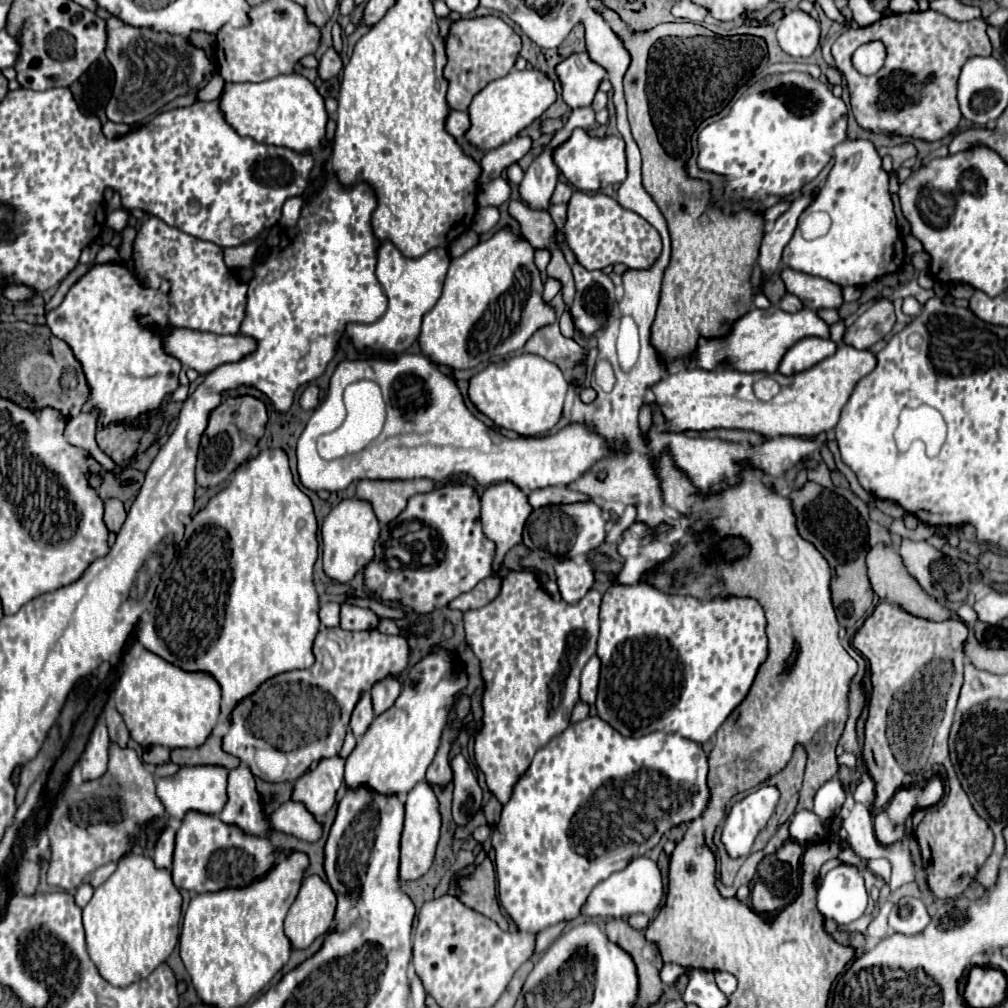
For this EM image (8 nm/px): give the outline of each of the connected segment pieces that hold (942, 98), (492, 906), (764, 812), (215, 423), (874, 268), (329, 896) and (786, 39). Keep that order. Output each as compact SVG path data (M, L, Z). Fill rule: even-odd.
M932 9L882 17L870 27L842 33L832 45L834 63L848 83L850 105L858 125L872 133L898 133L900 137L922 139L928 143L944 139L962 119L956 101L956 85L962 65L970 57L986 57L990 53L992 45L982 19L960 23ZM870 41L884 43L886 59L878 73L866 77L854 69L852 55L860 45Z
M488 857L482 861L482 865L476 867L476 871L470 877L460 879L460 887L462 887L460 899L464 901L464 905L468 905L468 907L476 909L478 913L490 917L502 929L504 929L504 925L508 925L502 911L500 911L498 899L496 899L494 865Z
M762 783L752 789L750 795L732 805L730 813L722 821L720 843L726 853L736 857L746 857L756 841L756 835L766 827L780 799L780 791L774 785Z
M228 397L224 399L224 405L212 413L208 429L204 431L200 453L198 453L198 465L196 465L196 481L200 487L216 487L224 483L234 469L240 467L242 461L246 461L256 447L258 439L264 435L266 425L266 407L262 401L254 397Z
M844 141L834 149L834 167L826 185L816 195L808 211L826 211L832 217L832 227L822 239L806 241L796 229L790 243L784 247L782 261L800 273L824 277L842 287L866 287L874 279L894 273L904 261L904 243L898 233L894 205L888 191L888 173L882 169L882 159L876 147L866 141Z
M318 875L306 877L284 921L284 933L290 939L292 947L310 947L316 937L324 935L330 929L334 911L336 895L332 893L332 887Z
M794 9L782 17L778 43L792 57L810 57L820 41L820 25L808 13Z

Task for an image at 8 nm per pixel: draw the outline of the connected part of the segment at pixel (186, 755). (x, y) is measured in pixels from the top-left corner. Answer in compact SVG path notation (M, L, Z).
M220 725L214 729L214 733L208 737L208 741L202 747L174 749L172 761L178 765L220 765L226 769L234 769L240 765L240 759L222 749L222 737L224 737L224 727Z

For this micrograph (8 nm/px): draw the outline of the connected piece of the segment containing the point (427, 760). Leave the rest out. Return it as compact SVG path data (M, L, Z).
M436 651L410 669L396 705L372 721L368 733L348 755L344 771L346 789L366 787L386 797L402 797L424 779L440 747L440 733L448 723L452 701L456 701L456 693L466 687L466 673L456 671L454 657L456 653Z

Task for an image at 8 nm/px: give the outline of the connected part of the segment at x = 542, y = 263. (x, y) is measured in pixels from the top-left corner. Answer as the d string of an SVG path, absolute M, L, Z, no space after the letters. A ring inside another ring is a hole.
M534 249L534 265L540 271L542 283L546 283L546 265L550 263L550 251L548 249Z

